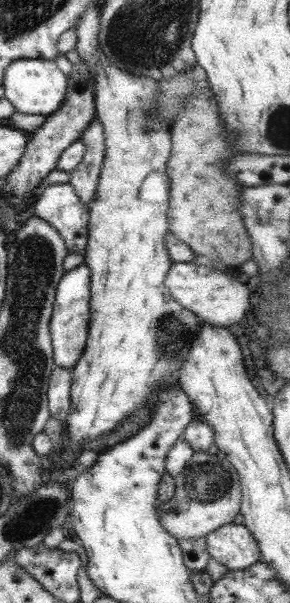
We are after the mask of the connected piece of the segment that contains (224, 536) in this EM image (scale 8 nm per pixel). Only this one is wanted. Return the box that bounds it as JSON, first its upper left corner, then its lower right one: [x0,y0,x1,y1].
[204,523,259,572]

